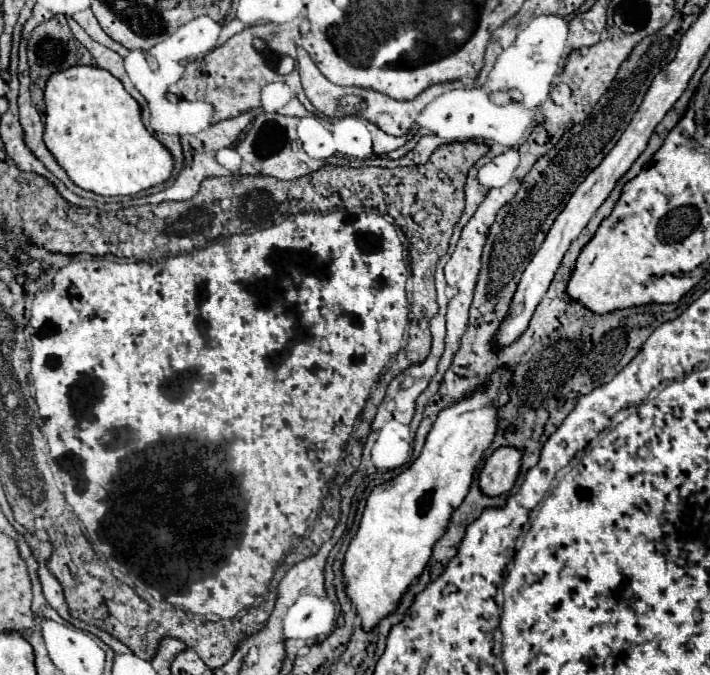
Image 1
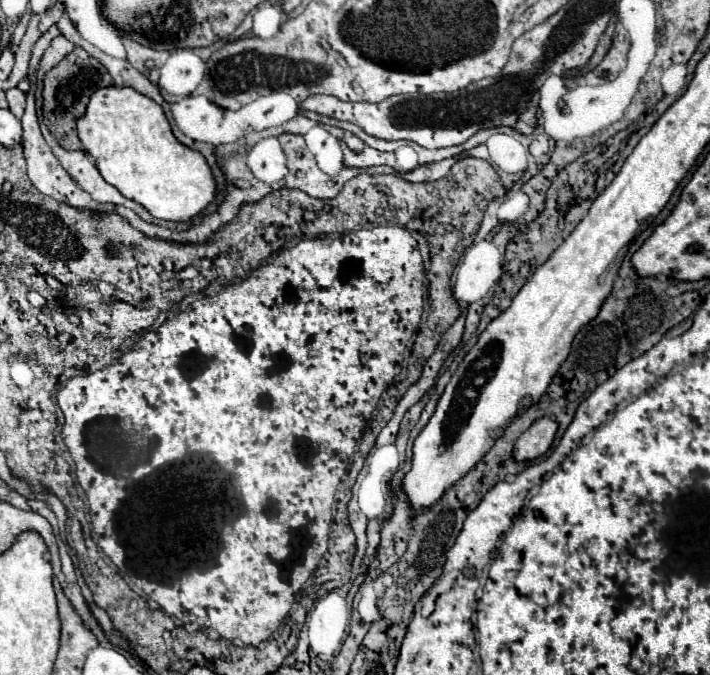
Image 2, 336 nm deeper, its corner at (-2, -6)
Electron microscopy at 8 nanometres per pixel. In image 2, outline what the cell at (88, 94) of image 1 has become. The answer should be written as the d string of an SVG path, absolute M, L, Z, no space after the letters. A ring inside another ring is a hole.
M98 88L82 118L76 120L84 152L96 158L100 176L122 196L142 204L160 220L188 222L200 214L216 194L216 184L204 156L180 144L162 112L162 106L134 88Z

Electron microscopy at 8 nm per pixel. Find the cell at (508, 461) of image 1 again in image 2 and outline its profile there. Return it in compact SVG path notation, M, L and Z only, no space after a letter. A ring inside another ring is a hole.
M542 418L536 420L514 444L514 460L516 462L526 462L526 460L536 460L538 456L546 454L550 448L554 434L556 434L558 424L554 420Z

